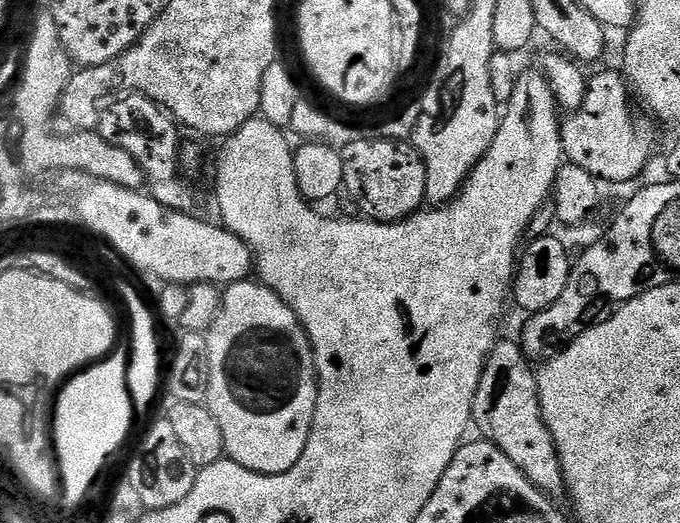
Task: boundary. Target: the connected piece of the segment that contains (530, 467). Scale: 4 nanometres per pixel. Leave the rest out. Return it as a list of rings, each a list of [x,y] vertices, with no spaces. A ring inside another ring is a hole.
[[[497,339],[474,394],[472,418],[475,431],[477,428],[483,439],[498,446],[498,450],[502,450],[502,454],[506,454],[506,458],[510,458],[510,462],[514,462],[514,466],[518,466],[518,470],[522,470],[522,474],[538,486],[538,490],[560,498],[566,492],[564,471],[556,443],[544,421],[536,373],[533,361],[529,360],[515,339]]]

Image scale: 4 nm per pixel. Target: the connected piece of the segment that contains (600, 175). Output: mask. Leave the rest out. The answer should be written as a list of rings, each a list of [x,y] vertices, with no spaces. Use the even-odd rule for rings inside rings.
[[[619,71],[600,72],[588,81],[588,93],[577,112],[560,129],[564,160],[582,166],[601,182],[624,184],[644,172],[652,160],[652,128],[649,121],[635,120],[628,109],[630,88]]]

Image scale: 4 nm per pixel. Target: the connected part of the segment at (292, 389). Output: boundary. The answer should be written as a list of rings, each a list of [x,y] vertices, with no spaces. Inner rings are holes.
[[[251,279],[227,285],[222,292],[224,301],[208,331],[208,398],[206,407],[214,414],[222,430],[224,455],[238,466],[251,472],[273,476],[286,474],[290,466],[302,458],[306,442],[312,433],[314,410],[318,402],[316,363],[312,343],[302,322],[274,290]]]

